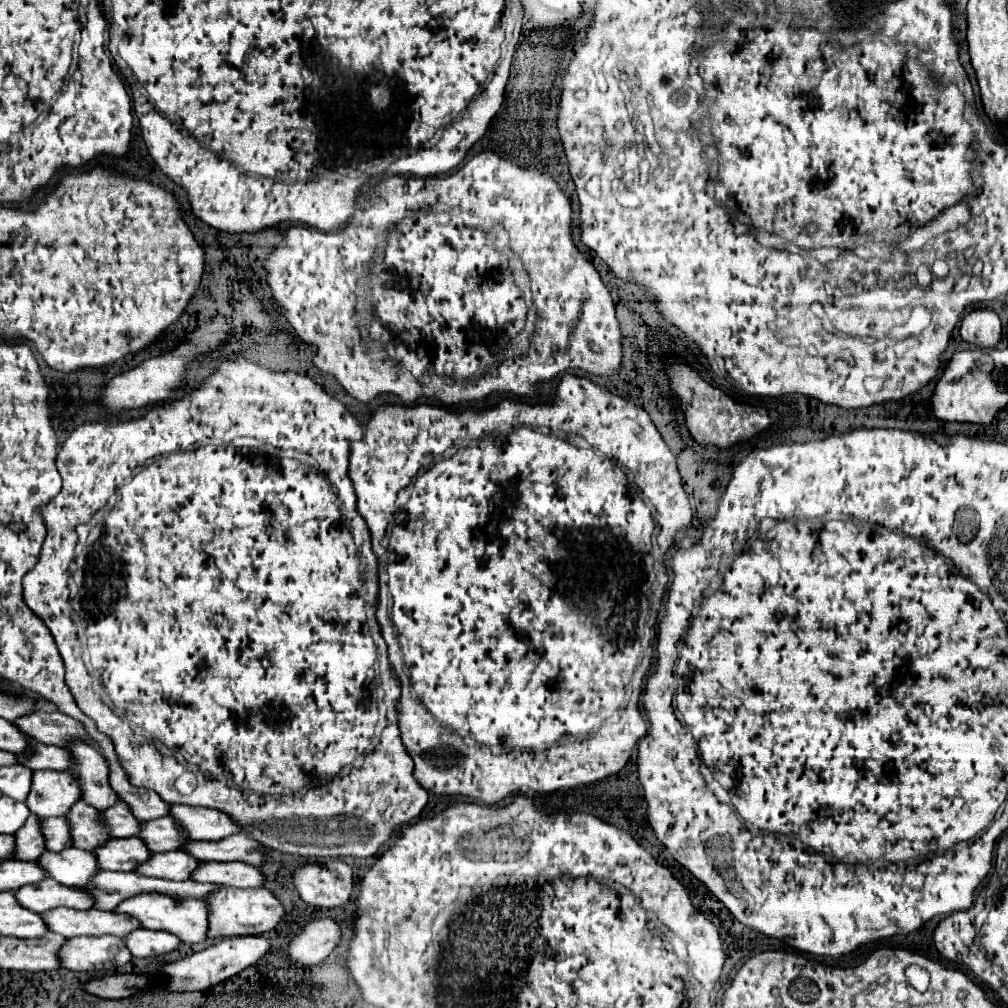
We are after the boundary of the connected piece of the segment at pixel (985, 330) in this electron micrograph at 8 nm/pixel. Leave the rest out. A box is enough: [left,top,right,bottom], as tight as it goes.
[960,308,1002,346]

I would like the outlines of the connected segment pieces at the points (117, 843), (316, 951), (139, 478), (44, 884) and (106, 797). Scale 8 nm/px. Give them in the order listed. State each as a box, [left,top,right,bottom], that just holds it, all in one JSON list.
[[94,836,152,872],[288,918,342,964],[24,358,428,858],[14,878,94,914],[70,744,120,810]]

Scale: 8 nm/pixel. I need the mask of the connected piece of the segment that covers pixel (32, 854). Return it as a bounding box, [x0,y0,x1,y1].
[14,814,46,860]

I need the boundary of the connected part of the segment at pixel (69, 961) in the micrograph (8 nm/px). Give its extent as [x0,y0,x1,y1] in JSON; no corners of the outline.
[60,936,130,972]

